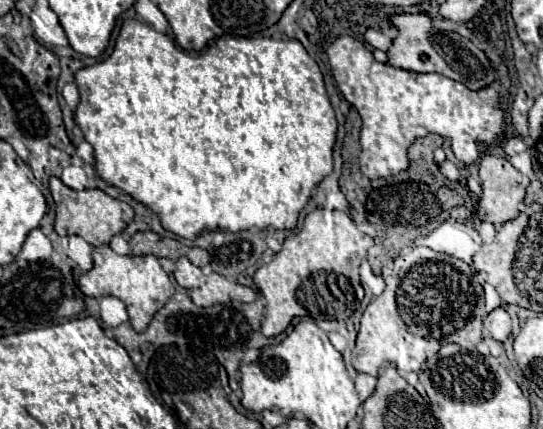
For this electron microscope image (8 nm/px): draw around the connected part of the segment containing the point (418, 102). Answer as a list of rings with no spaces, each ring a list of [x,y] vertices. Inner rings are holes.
[[[341,36],[327,48],[331,74],[341,90],[341,94],[357,108],[363,126],[361,126],[361,156],[359,166],[361,174],[375,180],[375,178],[387,178],[393,174],[399,174],[401,170],[407,170],[409,160],[405,160],[407,146],[413,144],[417,136],[425,136],[429,132],[441,134],[443,138],[449,138],[453,144],[453,154],[463,164],[475,164],[479,160],[479,148],[477,142],[489,142],[497,140],[497,136],[503,132],[503,110],[499,106],[499,84],[491,82],[489,86],[481,90],[469,90],[463,82],[451,80],[443,74],[419,74],[409,72],[403,68],[393,68],[391,64],[381,64],[371,56],[371,50],[351,36]]]

